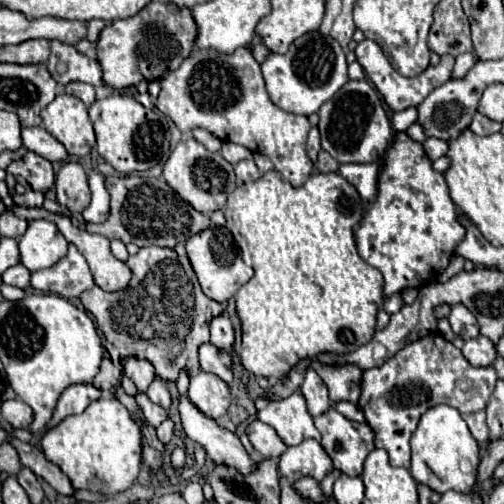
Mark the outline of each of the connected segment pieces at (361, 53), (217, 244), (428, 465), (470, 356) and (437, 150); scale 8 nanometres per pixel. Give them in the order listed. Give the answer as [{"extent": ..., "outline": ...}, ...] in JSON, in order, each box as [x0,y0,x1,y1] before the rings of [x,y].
[{"extent":[354,38,454,112],"outline":[[[368,38],[362,40],[362,42],[356,46],[354,52],[356,52],[356,60],[362,64],[366,76],[374,82],[374,86],[378,88],[378,92],[384,96],[386,104],[388,104],[394,112],[406,110],[406,108],[410,108],[410,106],[414,106],[414,108],[420,106],[432,90],[436,90],[438,86],[442,86],[444,82],[450,80],[450,74],[452,74],[452,68],[454,68],[454,56],[440,56],[440,62],[438,62],[436,66],[428,66],[428,68],[426,68],[420,76],[416,76],[416,78],[406,78],[406,76],[398,74],[398,72],[390,66],[388,56],[384,54],[384,50],[382,50],[374,40],[368,40]]]},{"extent":[186,226,252,304],"outline":[[[210,226],[206,232],[194,234],[188,242],[186,242],[186,252],[188,258],[192,262],[192,268],[198,276],[198,282],[204,290],[204,294],[220,304],[228,302],[238,290],[240,286],[244,286],[250,278],[252,278],[252,268],[244,264],[242,260],[242,252],[236,246],[232,234],[226,228],[218,228],[218,226]]]},{"extent":[410,404,478,494],"outline":[[[440,404],[420,418],[416,432],[412,434],[412,466],[410,474],[418,484],[426,484],[430,490],[444,494],[448,490],[470,494],[478,478],[478,442],[470,436],[464,418],[452,406]]]},{"extent":[462,336,496,368],"outline":[[[478,336],[464,344],[462,354],[472,366],[486,368],[486,366],[492,366],[492,362],[496,358],[496,348],[490,340],[486,340],[486,336]]]},{"extent":[422,136,448,162],"outline":[[[430,136],[430,138],[426,138],[426,140],[422,142],[422,148],[424,148],[426,156],[428,156],[428,158],[434,162],[434,160],[438,160],[440,156],[444,156],[444,154],[446,154],[448,144],[446,144],[444,140],[440,140],[440,138]]]}]

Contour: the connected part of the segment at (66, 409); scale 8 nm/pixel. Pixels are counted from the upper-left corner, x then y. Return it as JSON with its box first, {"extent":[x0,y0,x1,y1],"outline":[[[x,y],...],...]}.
{"extent":[50,384,102,424],"outline":[[[72,384],[68,386],[62,396],[58,398],[54,416],[50,420],[50,424],[58,424],[58,420],[70,416],[70,414],[80,414],[88,408],[90,402],[100,400],[102,398],[102,390],[98,390],[94,384]]]}

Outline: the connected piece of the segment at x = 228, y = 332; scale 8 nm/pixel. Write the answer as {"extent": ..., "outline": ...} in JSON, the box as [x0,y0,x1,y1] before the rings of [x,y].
{"extent":[210,314,234,352],"outline":[[[222,314],[210,322],[210,344],[230,352],[234,346],[234,328],[228,314]]]}

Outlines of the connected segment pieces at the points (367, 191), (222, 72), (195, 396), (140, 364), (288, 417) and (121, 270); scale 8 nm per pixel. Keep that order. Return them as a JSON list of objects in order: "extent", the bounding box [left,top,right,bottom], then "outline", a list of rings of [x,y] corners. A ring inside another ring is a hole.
[{"extent":[338,164,380,200],"outline":[[[342,164],[338,170],[358,192],[364,200],[374,200],[376,196],[376,182],[378,182],[378,172],[380,172],[380,164],[364,164],[364,166],[356,166],[356,164]]]},{"extent":[156,48,314,186],"outline":[[[194,48],[178,70],[168,72],[160,80],[160,86],[162,92],[156,106],[160,112],[170,116],[182,132],[206,128],[220,140],[260,152],[272,160],[274,168],[292,186],[302,186],[310,176],[314,168],[306,156],[306,136],[310,122],[306,116],[294,116],[280,110],[270,100],[260,64],[254,60],[248,48],[238,48],[234,54]]]},{"extent":[188,372,230,420],"outline":[[[200,372],[194,380],[190,380],[188,398],[204,416],[212,420],[224,416],[230,406],[228,386],[218,376],[208,372]]]},{"extent":[124,358,156,392],"outline":[[[128,358],[124,364],[124,374],[136,384],[140,392],[146,392],[150,382],[156,378],[154,366],[150,364],[150,360],[144,358]]]},{"extent":[258,392,320,446],"outline":[[[294,392],[284,400],[270,402],[258,412],[258,420],[272,426],[286,446],[296,446],[308,438],[320,440],[320,432],[316,430],[300,392]]]},{"extent":[10,204,130,292],"outline":[[[12,204],[10,210],[12,210],[14,216],[24,218],[24,220],[28,220],[28,222],[30,222],[30,220],[40,220],[40,218],[52,222],[52,224],[60,230],[60,234],[62,234],[70,244],[74,244],[74,246],[80,250],[80,254],[86,258],[86,262],[88,262],[88,266],[90,266],[90,270],[92,270],[94,282],[96,282],[102,290],[106,290],[106,292],[116,292],[116,290],[126,288],[126,284],[130,282],[130,268],[126,266],[126,262],[120,262],[120,260],[116,260],[116,258],[112,256],[108,238],[104,238],[104,236],[100,236],[100,234],[90,234],[90,232],[86,232],[86,230],[76,228],[76,226],[70,222],[70,216],[68,216],[68,214],[54,214],[54,212],[48,212],[46,208],[28,208],[28,206],[18,206],[18,204]]]}]

